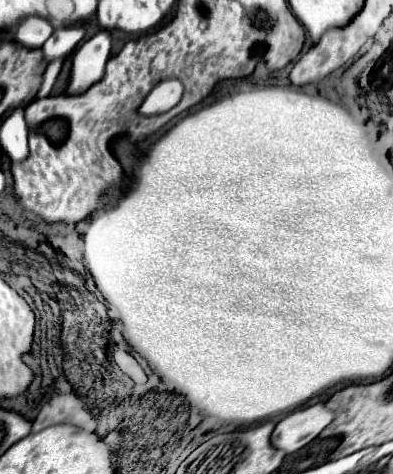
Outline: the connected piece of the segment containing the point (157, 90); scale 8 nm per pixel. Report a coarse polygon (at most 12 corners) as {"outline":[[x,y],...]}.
{"outline":[[177,78],[161,80],[145,98],[139,114],[171,110],[183,96]]}

